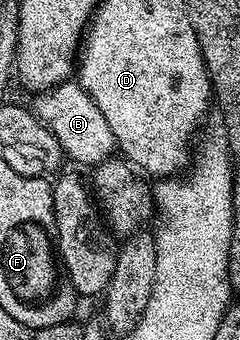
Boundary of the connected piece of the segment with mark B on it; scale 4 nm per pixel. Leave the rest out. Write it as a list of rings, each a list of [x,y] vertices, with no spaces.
[[[76,80],[64,81],[62,85],[38,92],[34,97],[37,98],[31,103],[32,111],[53,132],[55,139],[59,139],[61,149],[70,162],[96,167],[114,156],[118,143],[111,127],[107,125],[107,119],[103,119],[103,111],[95,107],[91,95],[87,95]]]

